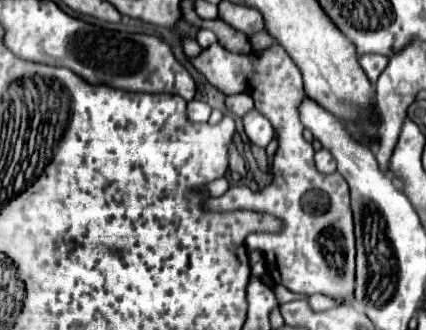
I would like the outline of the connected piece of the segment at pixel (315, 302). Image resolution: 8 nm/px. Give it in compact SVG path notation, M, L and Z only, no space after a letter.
M315 294L315 296L311 296L309 298L309 306L313 308L313 310L327 310L327 308L333 308L335 306L335 302L331 300L331 298L327 298L327 296L323 296L323 294Z

